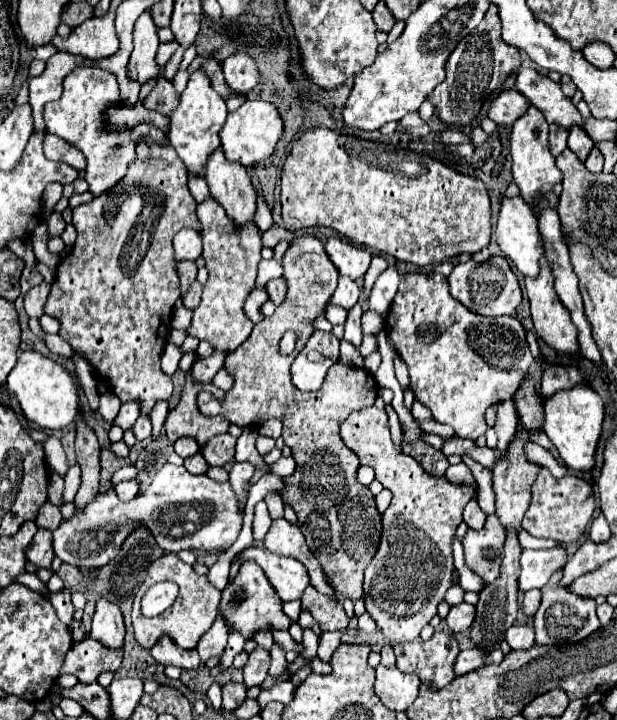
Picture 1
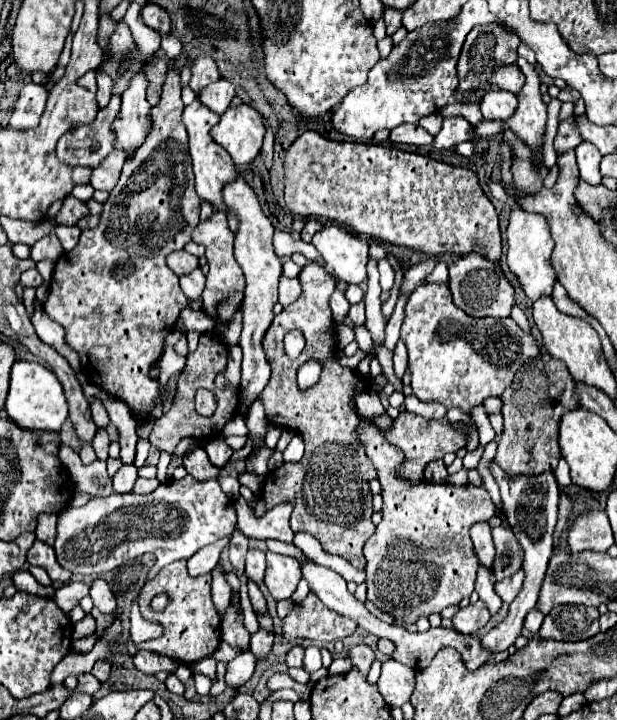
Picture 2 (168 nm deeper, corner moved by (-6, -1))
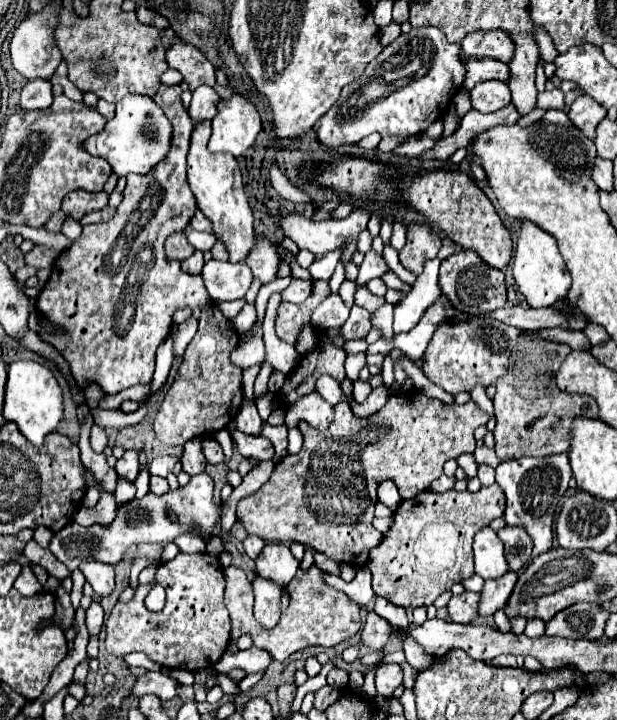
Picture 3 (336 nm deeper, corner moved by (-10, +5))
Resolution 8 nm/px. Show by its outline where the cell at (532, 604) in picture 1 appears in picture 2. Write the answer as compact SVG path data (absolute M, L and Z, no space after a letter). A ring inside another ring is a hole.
M533 608L533 610L527 614L527 618L525 618L525 628L527 628L529 632L537 634L539 628L541 628L541 622L543 622L543 614Z

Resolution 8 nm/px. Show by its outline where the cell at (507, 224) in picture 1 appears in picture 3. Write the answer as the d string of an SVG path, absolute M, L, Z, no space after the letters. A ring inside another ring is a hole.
M531 220L521 222L519 240L517 240L515 258L513 258L513 278L517 282L519 292L527 298L531 308L553 306L557 300L567 296L567 290L571 286L571 276L567 274L567 268L557 250L555 238Z

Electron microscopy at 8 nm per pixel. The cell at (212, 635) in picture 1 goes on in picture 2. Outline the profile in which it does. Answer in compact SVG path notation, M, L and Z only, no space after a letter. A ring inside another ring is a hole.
M219 564L211 570L211 576L213 576L213 602L219 610L219 614L223 616L223 612L225 612L223 608L227 608L231 602L231 586L225 580L225 570Z

